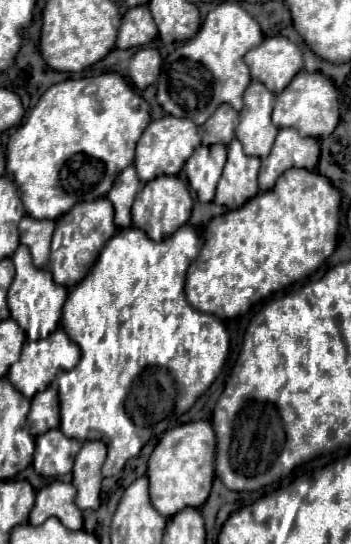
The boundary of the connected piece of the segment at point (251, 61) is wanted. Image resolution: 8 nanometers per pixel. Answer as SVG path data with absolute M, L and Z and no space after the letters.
M285 36L265 38L261 46L243 56L251 78L263 82L273 94L279 94L293 76L303 70L303 52Z

